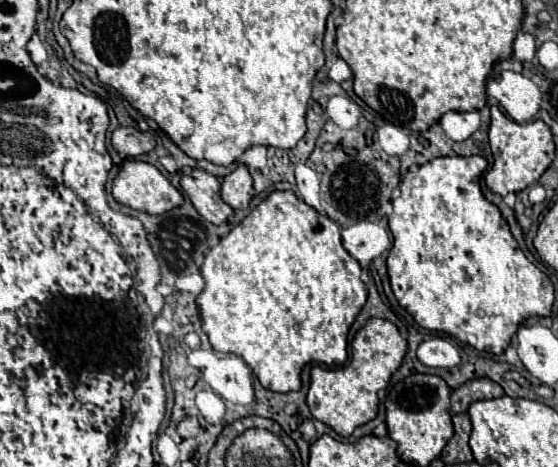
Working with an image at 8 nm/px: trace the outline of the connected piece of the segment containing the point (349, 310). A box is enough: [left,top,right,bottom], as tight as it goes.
[197,191,367,391]

